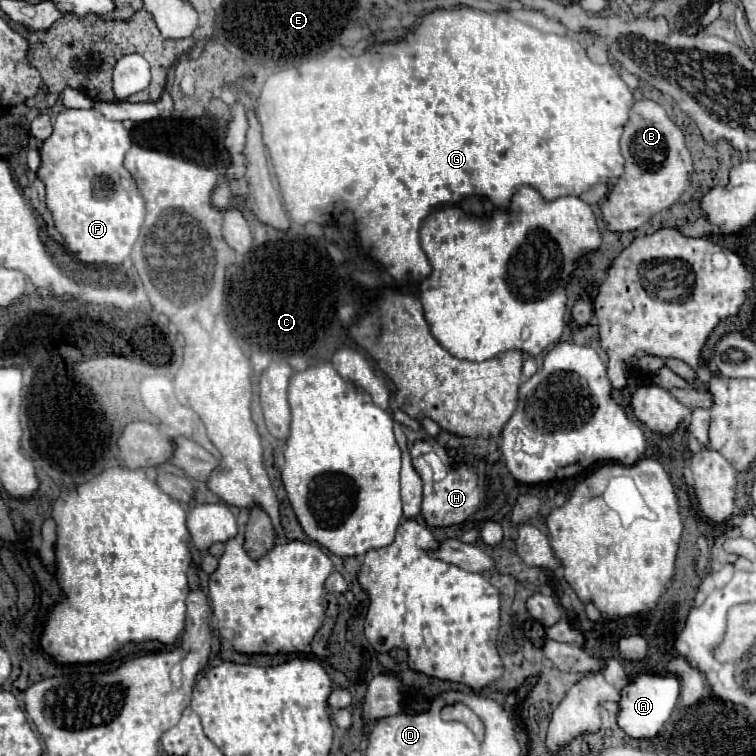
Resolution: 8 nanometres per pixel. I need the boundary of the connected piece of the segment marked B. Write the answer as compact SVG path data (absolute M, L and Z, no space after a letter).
M638 99L630 107L630 117L628 117L628 123L624 125L624 133L620 137L620 151L622 151L622 157L626 159L624 173L618 179L618 183L612 187L612 191L608 193L608 197L602 205L602 221L606 225L606 229L612 233L634 231L640 225L644 225L652 215L674 205L680 199L680 195L688 189L690 175L692 175L692 157L690 157L690 151L686 149L684 133L668 117L664 107L650 99Z

